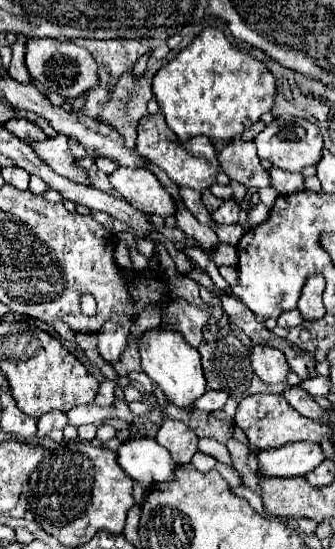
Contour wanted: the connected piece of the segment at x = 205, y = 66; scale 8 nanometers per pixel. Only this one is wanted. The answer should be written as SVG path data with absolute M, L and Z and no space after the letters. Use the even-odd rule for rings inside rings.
M206 27L154 75L152 91L168 127L182 141L196 135L234 139L272 109L276 79L264 63L256 61L248 51L234 47L222 31Z

